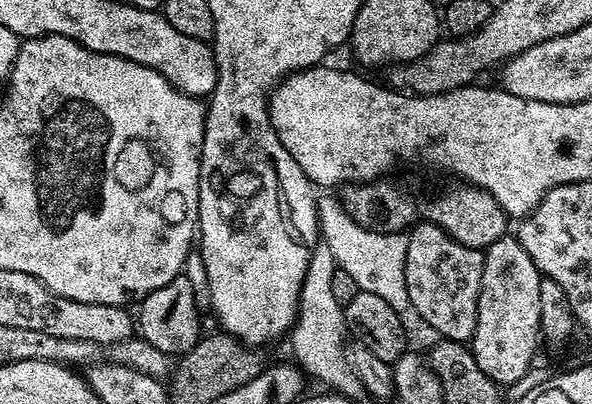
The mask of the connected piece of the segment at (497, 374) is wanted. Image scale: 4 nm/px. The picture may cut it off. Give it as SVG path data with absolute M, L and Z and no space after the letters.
M505 234L483 249L483 253L478 318L470 347L482 374L486 374L498 386L516 384L531 370L536 347L542 344L542 301L538 299L542 277L530 254L526 254L526 250L522 250L516 241L515 235Z

